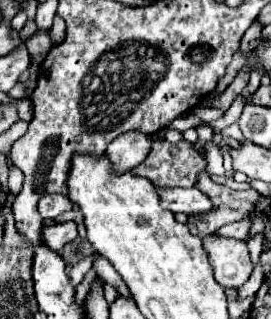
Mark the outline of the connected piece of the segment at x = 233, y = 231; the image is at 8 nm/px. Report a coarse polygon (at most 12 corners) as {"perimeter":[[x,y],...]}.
{"perimeter":[[241,219],[221,227],[225,237],[245,239],[251,219]]}

